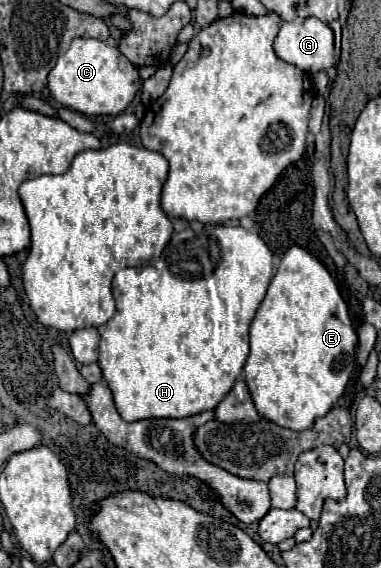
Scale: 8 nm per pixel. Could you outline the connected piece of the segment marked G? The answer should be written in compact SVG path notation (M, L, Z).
M296 18L292 22L282 22L280 32L274 40L274 52L280 60L294 64L308 74L318 70L328 70L336 64L334 34L330 26L320 22L318 18Z

